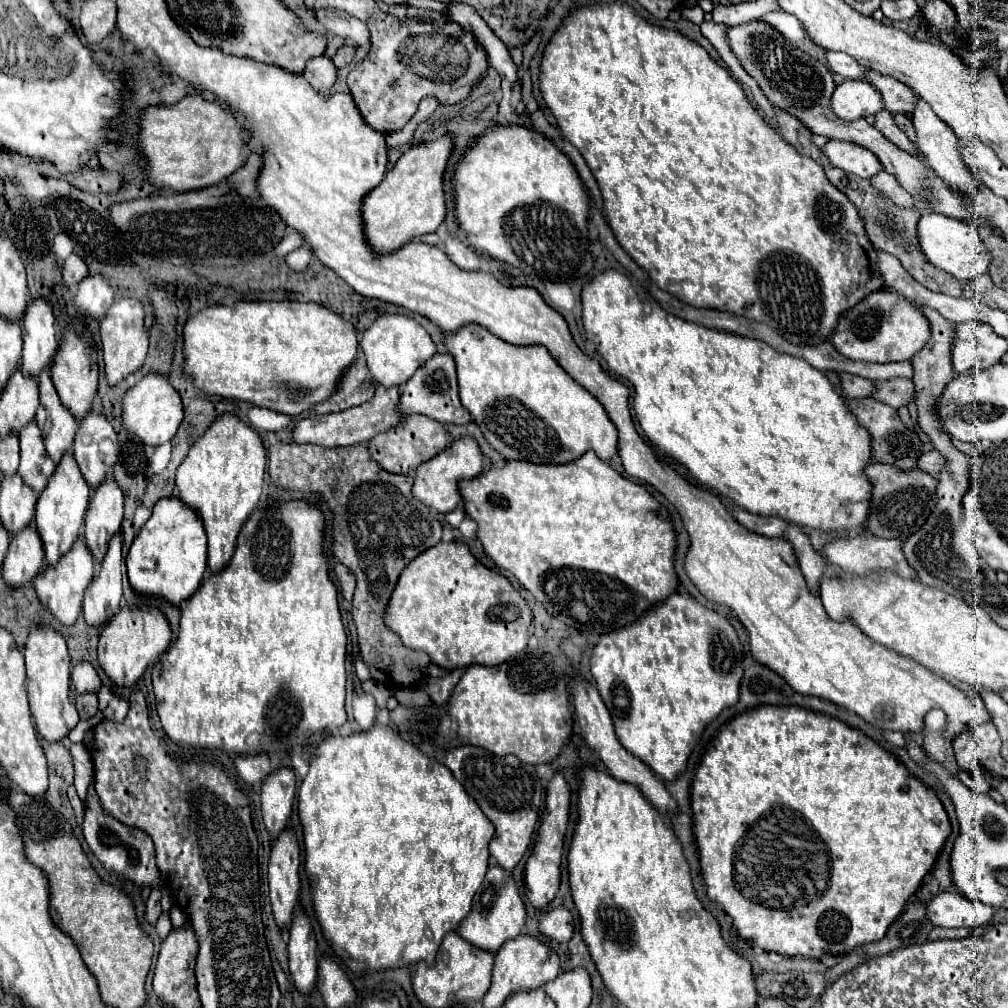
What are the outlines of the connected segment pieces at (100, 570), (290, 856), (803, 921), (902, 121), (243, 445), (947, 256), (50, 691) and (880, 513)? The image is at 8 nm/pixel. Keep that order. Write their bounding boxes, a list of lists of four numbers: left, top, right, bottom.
[[83,530,123,628],[269,828,299,928],[691,706,951,958],[893,114,917,142],[177,412,267,572],[919,212,991,280],[23,626,79,742],[867,462,935,540]]

